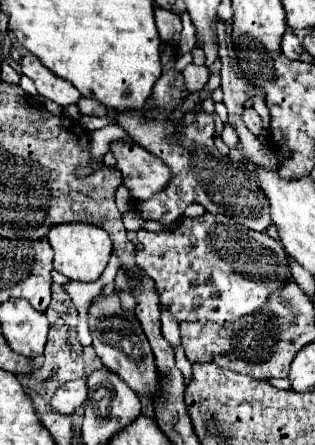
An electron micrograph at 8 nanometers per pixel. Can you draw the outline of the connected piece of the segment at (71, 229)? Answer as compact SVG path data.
M89 223L55 225L55 227L51 227L47 241L51 243L51 247L55 251L53 267L61 275L65 275L73 281L97 281L113 253L113 243L111 243L111 237L107 235L107 231L97 225L89 225Z

